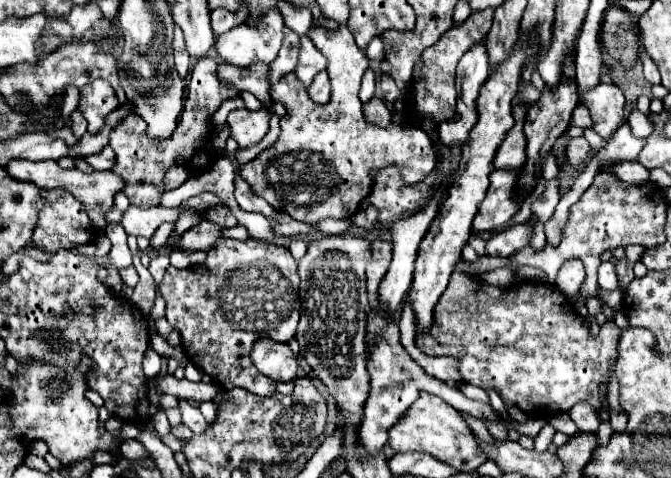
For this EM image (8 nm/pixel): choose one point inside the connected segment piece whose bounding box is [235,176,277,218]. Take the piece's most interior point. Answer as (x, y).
(247, 200)

